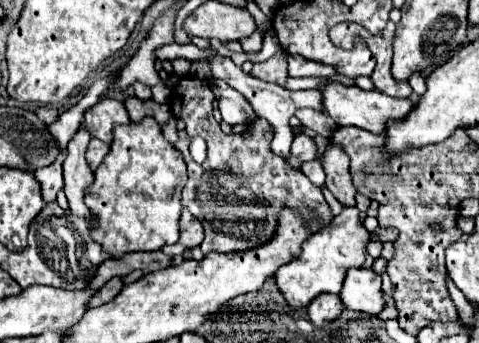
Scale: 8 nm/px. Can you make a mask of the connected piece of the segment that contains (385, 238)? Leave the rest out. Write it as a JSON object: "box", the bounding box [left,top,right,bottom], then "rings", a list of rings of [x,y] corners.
{"box":[372,228,398,242],"rings":[[[376,228],[372,232],[372,238],[380,240],[380,242],[394,242],[398,238],[398,230],[394,230],[394,228]]]}

